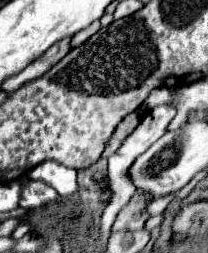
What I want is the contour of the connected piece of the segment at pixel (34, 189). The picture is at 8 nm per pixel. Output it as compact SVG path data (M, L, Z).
M29 180L29 184L21 192L19 206L25 210L33 210L33 208L39 208L47 202L53 202L57 197L56 191L51 187L49 188L47 184L37 182L37 180Z

